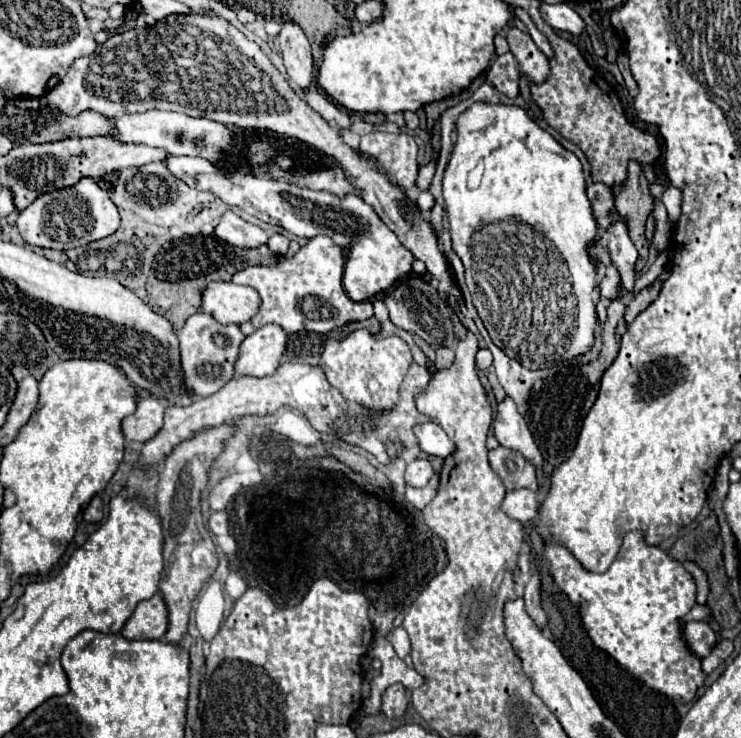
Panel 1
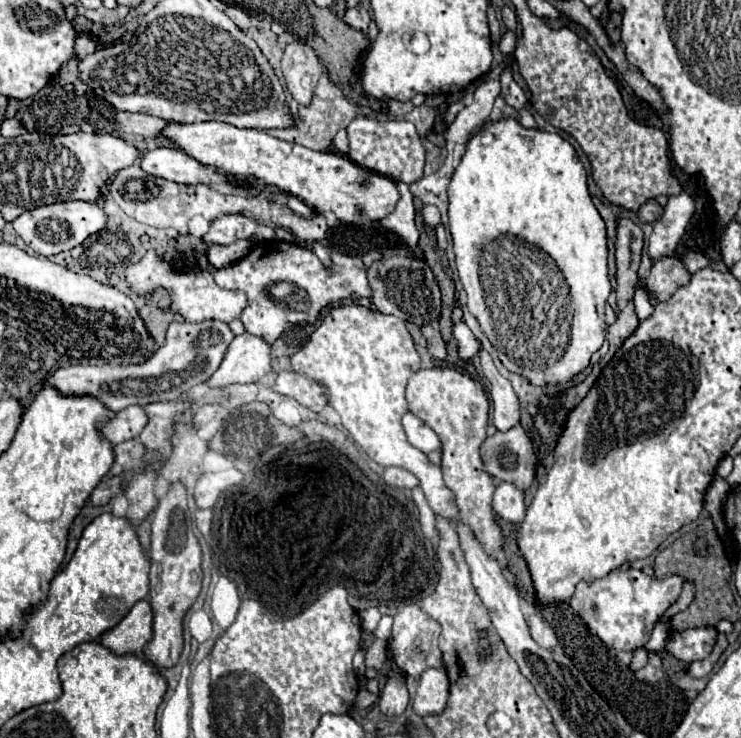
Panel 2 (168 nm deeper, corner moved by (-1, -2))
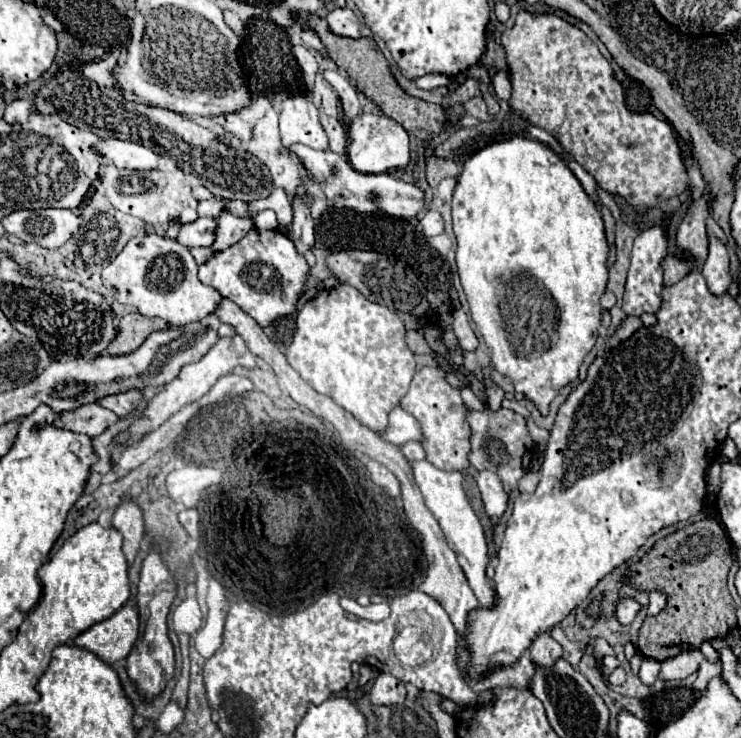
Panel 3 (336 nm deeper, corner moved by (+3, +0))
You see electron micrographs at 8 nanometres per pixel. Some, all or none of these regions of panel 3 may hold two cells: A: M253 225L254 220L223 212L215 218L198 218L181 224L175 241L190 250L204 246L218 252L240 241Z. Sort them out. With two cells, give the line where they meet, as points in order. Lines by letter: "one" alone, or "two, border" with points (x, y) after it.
A: two, border (215, 217), (216, 224), (213, 228), (213, 242), (208, 246)

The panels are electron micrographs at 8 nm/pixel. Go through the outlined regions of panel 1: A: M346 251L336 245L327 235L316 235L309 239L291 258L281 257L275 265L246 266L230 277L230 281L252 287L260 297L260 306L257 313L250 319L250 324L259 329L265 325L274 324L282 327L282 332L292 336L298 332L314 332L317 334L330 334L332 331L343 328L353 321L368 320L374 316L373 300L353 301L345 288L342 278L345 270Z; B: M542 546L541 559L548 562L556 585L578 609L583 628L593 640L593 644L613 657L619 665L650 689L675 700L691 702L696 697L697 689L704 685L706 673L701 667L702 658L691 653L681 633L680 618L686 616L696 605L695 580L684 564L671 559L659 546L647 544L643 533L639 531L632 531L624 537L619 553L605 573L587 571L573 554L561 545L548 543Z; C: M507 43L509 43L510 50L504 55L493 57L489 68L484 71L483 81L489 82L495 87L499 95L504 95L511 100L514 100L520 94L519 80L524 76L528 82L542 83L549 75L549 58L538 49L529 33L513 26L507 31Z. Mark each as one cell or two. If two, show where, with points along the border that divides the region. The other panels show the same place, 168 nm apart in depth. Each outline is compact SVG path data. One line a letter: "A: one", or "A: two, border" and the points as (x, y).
A: one
B: one
C: two, border (510, 49), (518, 63), (518, 71), (522, 75)

